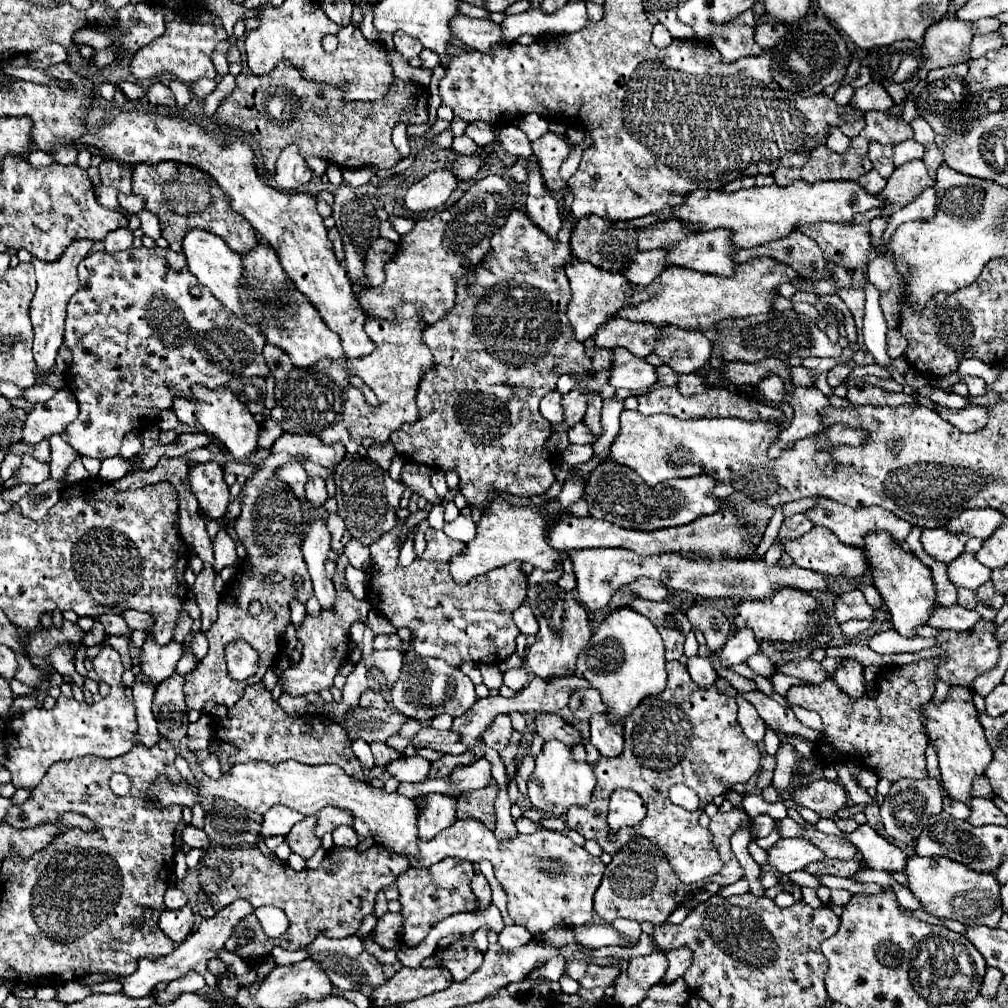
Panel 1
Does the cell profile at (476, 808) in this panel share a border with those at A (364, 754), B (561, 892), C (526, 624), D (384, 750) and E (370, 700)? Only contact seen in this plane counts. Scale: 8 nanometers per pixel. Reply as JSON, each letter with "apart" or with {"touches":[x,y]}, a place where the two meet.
{"A":"apart","B":{"touches":[478,820]},"C":"apart","D":"apart","E":"apart"}

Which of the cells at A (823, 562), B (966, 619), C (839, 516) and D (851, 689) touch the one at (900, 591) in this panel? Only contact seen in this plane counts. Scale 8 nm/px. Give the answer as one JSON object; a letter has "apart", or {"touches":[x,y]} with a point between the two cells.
{"A":{"touches":[866,559]},"B":{"touches":[931,613]},"C":{"touches":[885,531]},"D":"apart"}

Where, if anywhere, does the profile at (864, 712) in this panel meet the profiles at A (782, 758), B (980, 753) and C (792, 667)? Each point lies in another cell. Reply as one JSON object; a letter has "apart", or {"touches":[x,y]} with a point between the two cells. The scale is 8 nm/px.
{"A":{"touches":[796,766]},"B":{"touches":[922,719]},"C":{"touches":[820,681]}}

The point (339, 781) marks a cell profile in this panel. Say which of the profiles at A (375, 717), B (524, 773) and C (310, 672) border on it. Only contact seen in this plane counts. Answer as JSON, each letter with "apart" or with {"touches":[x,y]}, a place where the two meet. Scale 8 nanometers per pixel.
{"A":"apart","B":"apart","C":"apart"}

